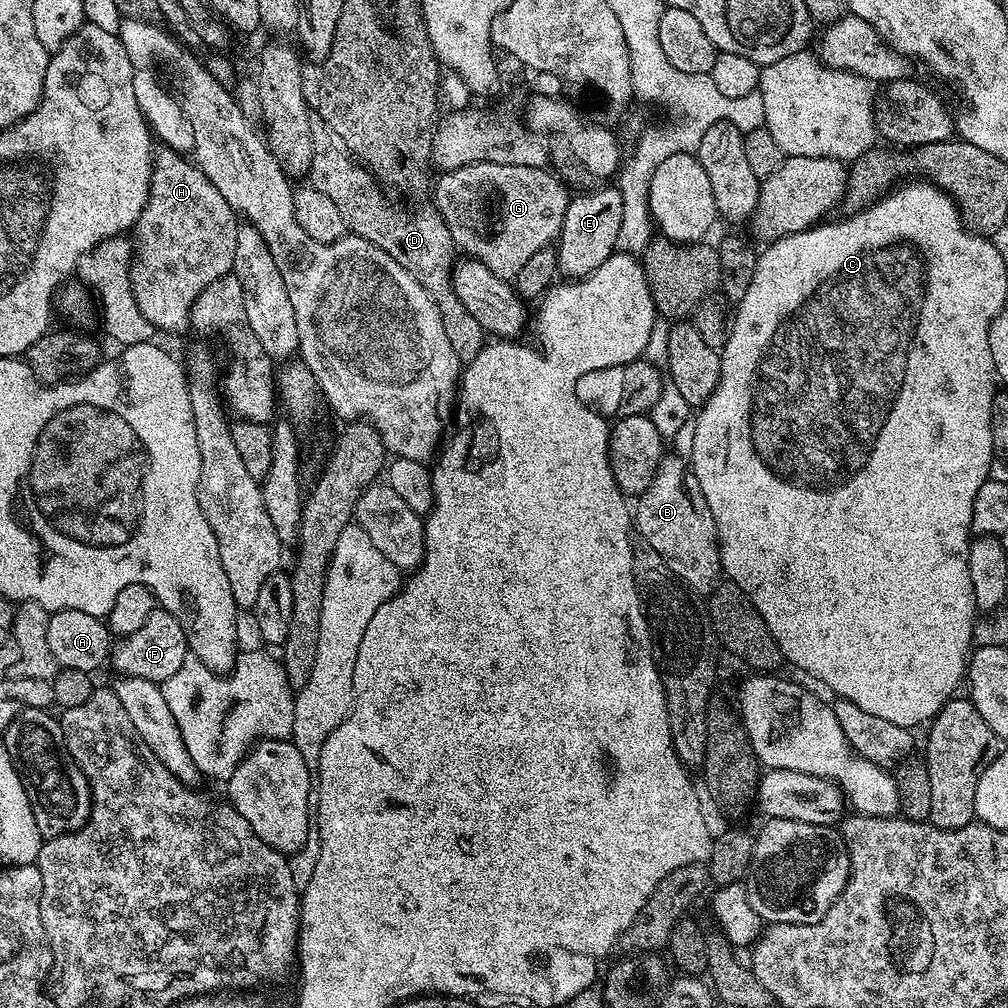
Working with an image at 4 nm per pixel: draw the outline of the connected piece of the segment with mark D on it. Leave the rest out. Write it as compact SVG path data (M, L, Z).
M317 131L315 137L311 187L322 190L326 198L334 201L334 206L338 206L344 219L344 227L351 235L366 238L371 244L386 250L394 262L418 278L422 290L434 298L434 306L438 306L438 314L442 314L442 327L446 330L446 339L450 341L456 357L462 362L474 359L486 343L486 333L482 326L478 326L478 322L474 322L470 310L462 306L458 294L454 294L452 289L450 269L457 259L458 249L450 238L450 230L442 214L435 206L428 206L418 209L413 216L399 216L380 193L381 185L367 168L354 162L353 157L327 131Z

